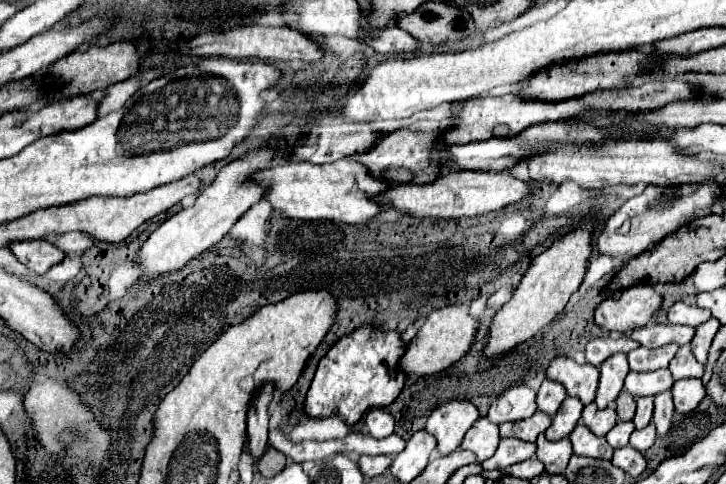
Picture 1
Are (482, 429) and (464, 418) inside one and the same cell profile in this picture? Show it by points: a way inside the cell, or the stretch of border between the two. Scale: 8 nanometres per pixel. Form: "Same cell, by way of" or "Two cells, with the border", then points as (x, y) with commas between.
Two cells, with the border (460, 448), (466, 433), (481, 416)

